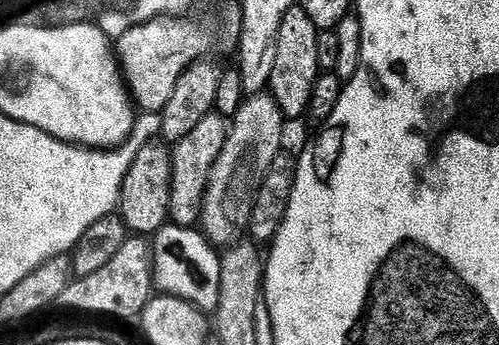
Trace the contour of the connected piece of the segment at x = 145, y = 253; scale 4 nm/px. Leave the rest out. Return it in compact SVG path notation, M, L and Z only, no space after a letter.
M145 238L126 239L125 245L95 274L87 274L70 279L59 301L60 307L73 312L102 312L105 316L118 316L121 320L140 317L141 311L149 305L154 295L153 250Z

